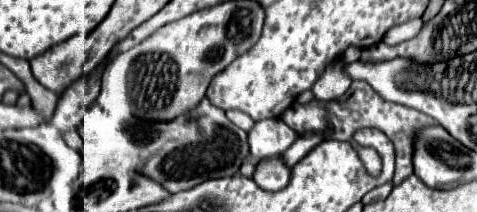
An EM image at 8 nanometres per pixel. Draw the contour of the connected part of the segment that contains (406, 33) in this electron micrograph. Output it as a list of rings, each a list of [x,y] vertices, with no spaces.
[[[414,18],[414,20],[408,20],[406,24],[394,26],[394,28],[390,28],[390,32],[386,32],[384,42],[390,44],[390,46],[394,46],[394,44],[400,44],[404,40],[410,40],[410,38],[414,38],[420,32],[422,24],[424,24],[422,18]]]

